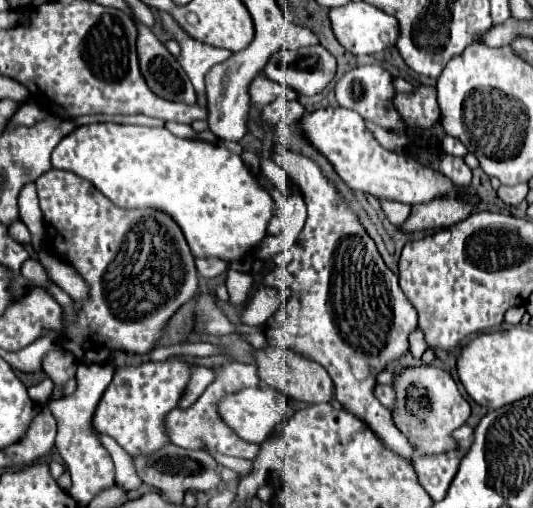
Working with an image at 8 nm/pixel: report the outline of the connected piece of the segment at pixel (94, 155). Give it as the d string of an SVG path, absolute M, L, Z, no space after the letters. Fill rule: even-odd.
M89 124L75 128L51 156L51 166L73 172L89 180L115 206L125 210L153 208L169 214L183 230L195 258L219 258L229 264L245 260L267 236L267 224L275 214L273 196L261 188L249 166L239 154L205 140L187 140L171 134L167 128L123 126L123 124Z

